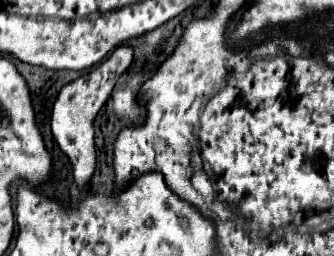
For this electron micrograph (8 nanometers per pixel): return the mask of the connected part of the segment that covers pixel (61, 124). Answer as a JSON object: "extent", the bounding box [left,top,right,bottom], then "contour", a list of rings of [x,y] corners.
{"extent":[51,46,133,190],"contour":[[[129,46],[115,48],[107,60],[103,60],[97,66],[93,66],[81,78],[69,82],[59,92],[59,96],[55,100],[53,116],[51,116],[51,130],[53,130],[53,136],[55,136],[57,144],[59,144],[59,148],[69,156],[69,160],[73,164],[73,174],[75,174],[75,182],[77,182],[79,190],[83,190],[89,184],[89,180],[91,180],[91,176],[95,172],[95,164],[97,164],[95,128],[93,128],[95,116],[103,108],[105,100],[109,98],[117,78],[129,68],[131,60],[133,60],[133,50]]]}

